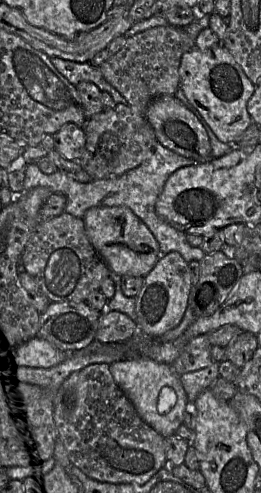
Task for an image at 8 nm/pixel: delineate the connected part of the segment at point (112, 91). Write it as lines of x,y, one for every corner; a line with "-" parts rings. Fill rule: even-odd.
57,56
51,57
51,62
71,84
76,86
80,82
92,82
101,91
109,93
117,104
129,105
121,93
104,79
98,67
91,62
75,62

